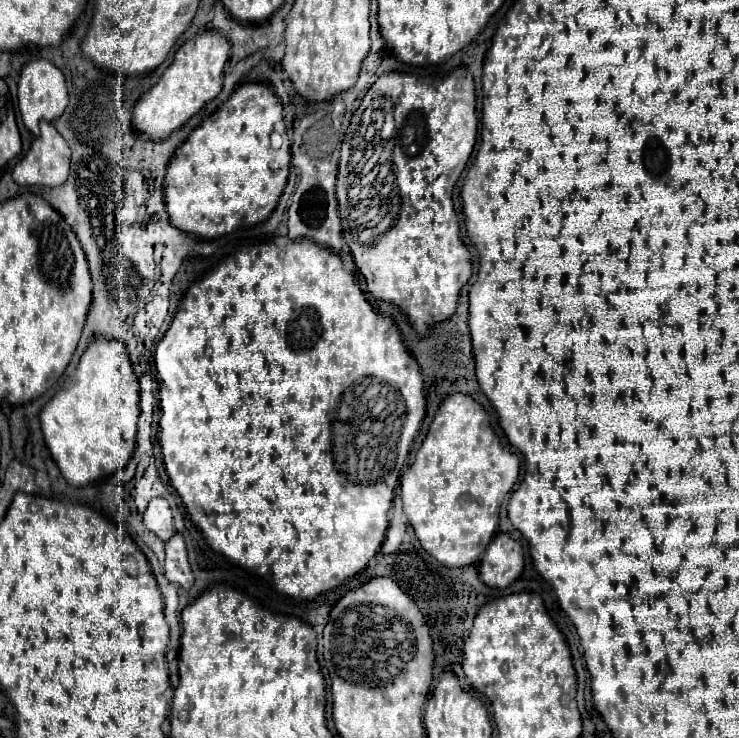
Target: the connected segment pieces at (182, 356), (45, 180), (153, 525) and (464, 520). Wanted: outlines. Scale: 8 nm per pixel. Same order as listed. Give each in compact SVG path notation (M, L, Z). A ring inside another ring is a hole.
M304 238L292 240L284 246L274 242L240 246L188 288L168 332L158 342L154 362L160 380L160 444L166 472L172 486L182 496L192 522L202 530L212 550L260 576L266 576L278 592L304 600L312 600L318 594L340 586L348 576L354 576L368 564L384 540L394 488L398 486L410 444L424 420L426 398L420 366L406 350L396 322L374 310L364 292L360 292L354 274L344 270L344 262L338 254ZM220 412L226 412L226 418L216 422L218 418L214 416ZM230 422L234 430L232 436L220 438L218 434L222 430L228 428L230 432ZM348 476L376 476L376 480L348 480Z
M42 120L40 136L30 144L28 154L14 166L12 178L22 186L60 186L68 178L70 148L54 124Z
M154 498L150 500L146 512L144 512L144 526L152 530L160 540L168 540L176 530L174 530L174 520L170 506L166 498Z
M450 394L440 404L434 422L430 424L428 436L424 438L420 450L416 452L414 464L402 474L400 494L404 504L404 514L408 516L416 538L422 548L434 556L440 564L448 568L478 564L484 548L490 544L498 530L500 504L504 496L512 490L520 472L520 460L510 450L502 450L486 410L466 394Z

